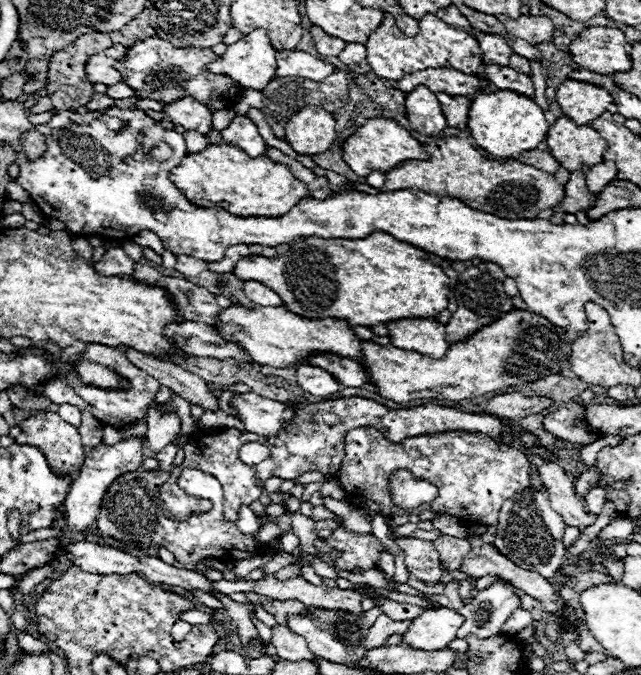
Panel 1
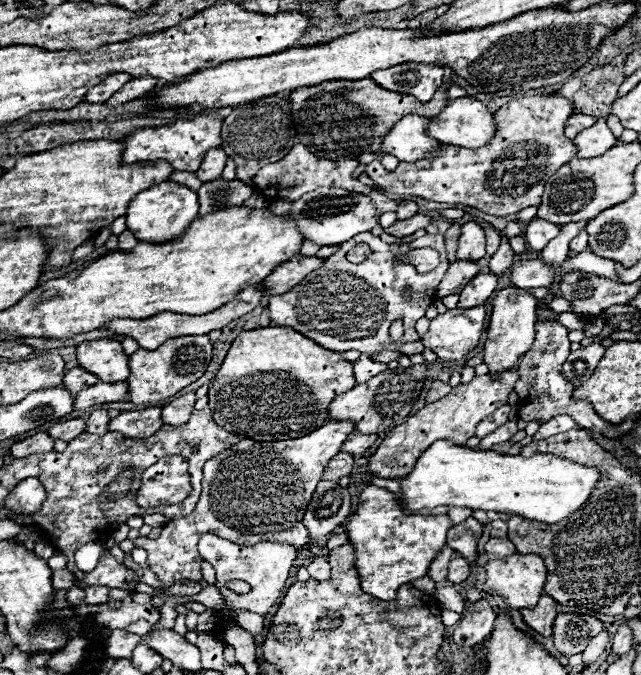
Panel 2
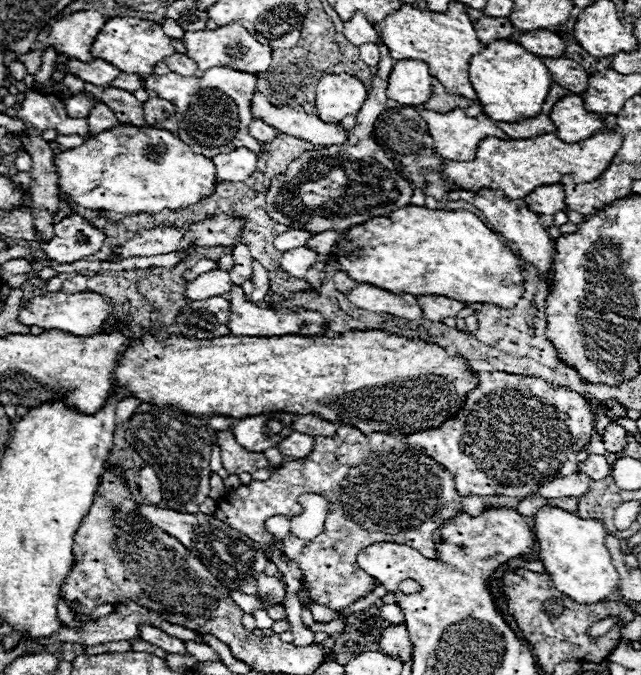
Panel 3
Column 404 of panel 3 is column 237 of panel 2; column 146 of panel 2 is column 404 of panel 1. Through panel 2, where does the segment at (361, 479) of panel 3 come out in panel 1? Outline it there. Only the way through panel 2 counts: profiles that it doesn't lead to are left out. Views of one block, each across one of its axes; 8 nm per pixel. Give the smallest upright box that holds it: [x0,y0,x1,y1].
[396,538,442,586]

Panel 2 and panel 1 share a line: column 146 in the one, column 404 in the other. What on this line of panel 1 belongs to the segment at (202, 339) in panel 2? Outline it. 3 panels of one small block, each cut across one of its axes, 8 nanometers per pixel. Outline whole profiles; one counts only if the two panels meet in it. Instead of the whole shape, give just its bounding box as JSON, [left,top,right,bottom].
[362,308,570,404]

